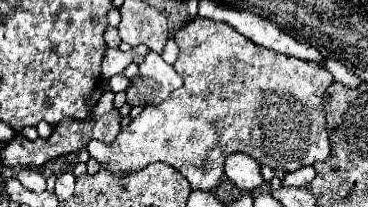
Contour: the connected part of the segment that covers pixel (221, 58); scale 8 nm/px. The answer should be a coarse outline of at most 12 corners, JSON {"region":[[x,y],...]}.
{"region":[[201,17],[183,77],[113,143],[115,177],[161,161],[209,191],[229,153],[325,161],[319,63]]}

